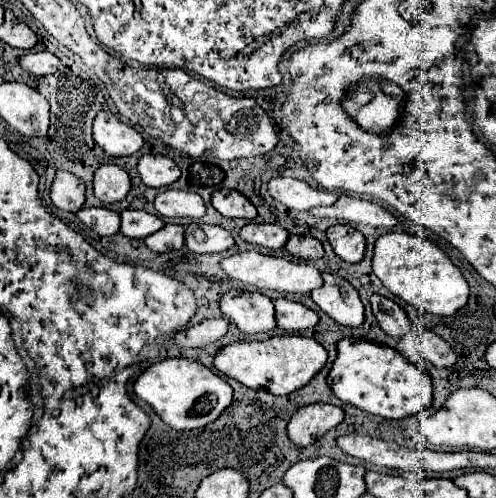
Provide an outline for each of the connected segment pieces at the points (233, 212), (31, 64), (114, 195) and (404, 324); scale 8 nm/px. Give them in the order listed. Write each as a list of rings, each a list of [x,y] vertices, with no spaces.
[[[220,189],[212,195],[212,207],[224,215],[224,217],[244,217],[244,219],[254,219],[256,217],[256,207],[238,191],[232,189]]]
[[[26,53],[20,57],[20,65],[32,75],[52,75],[60,69],[62,61],[54,53]]]
[[[102,165],[94,173],[94,195],[104,203],[122,201],[130,191],[130,177],[116,165]]]
[[[372,295],[370,305],[378,319],[378,325],[390,337],[402,337],[410,331],[410,321],[408,321],[404,309],[398,307],[392,299],[388,299],[384,295]]]

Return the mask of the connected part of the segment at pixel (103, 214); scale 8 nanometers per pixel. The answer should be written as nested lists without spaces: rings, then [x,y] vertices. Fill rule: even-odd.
[[[82,207],[76,215],[98,235],[114,235],[120,229],[120,215],[104,207]]]

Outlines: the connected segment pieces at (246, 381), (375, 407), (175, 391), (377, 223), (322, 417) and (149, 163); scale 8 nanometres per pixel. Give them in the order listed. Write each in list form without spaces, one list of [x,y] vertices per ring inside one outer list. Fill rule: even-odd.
[[[274,335],[266,341],[240,341],[222,347],[214,357],[214,367],[250,389],[268,389],[274,395],[288,395],[304,387],[326,363],[326,349],[310,337]]]
[[[346,337],[338,343],[338,357],[328,373],[328,383],[340,401],[384,419],[402,419],[432,405],[432,381],[422,369],[398,351],[364,339]]]
[[[164,359],[154,365],[150,365],[136,381],[134,381],[134,393],[146,401],[158,417],[172,429],[184,431],[184,429],[198,429],[204,427],[230,405],[232,401],[232,387],[216,373],[212,373],[208,367],[200,365],[192,359]]]
[[[340,195],[338,201],[330,207],[314,207],[310,209],[312,215],[316,217],[328,217],[328,219],[338,219],[342,223],[350,225],[370,225],[370,227],[382,227],[390,229],[396,225],[396,217],[380,207],[378,203],[350,197],[350,195]]]
[[[312,403],[300,407],[288,423],[288,437],[298,447],[308,447],[316,439],[320,439],[326,431],[342,423],[342,419],[344,419],[344,411],[336,405]]]
[[[142,155],[138,173],[146,187],[168,187],[180,177],[178,165],[164,155]]]

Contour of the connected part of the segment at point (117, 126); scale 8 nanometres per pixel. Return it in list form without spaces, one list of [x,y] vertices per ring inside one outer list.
[[[100,111],[94,119],[94,141],[110,157],[134,155],[144,145],[142,135],[134,127],[118,121],[112,113],[106,111]]]

